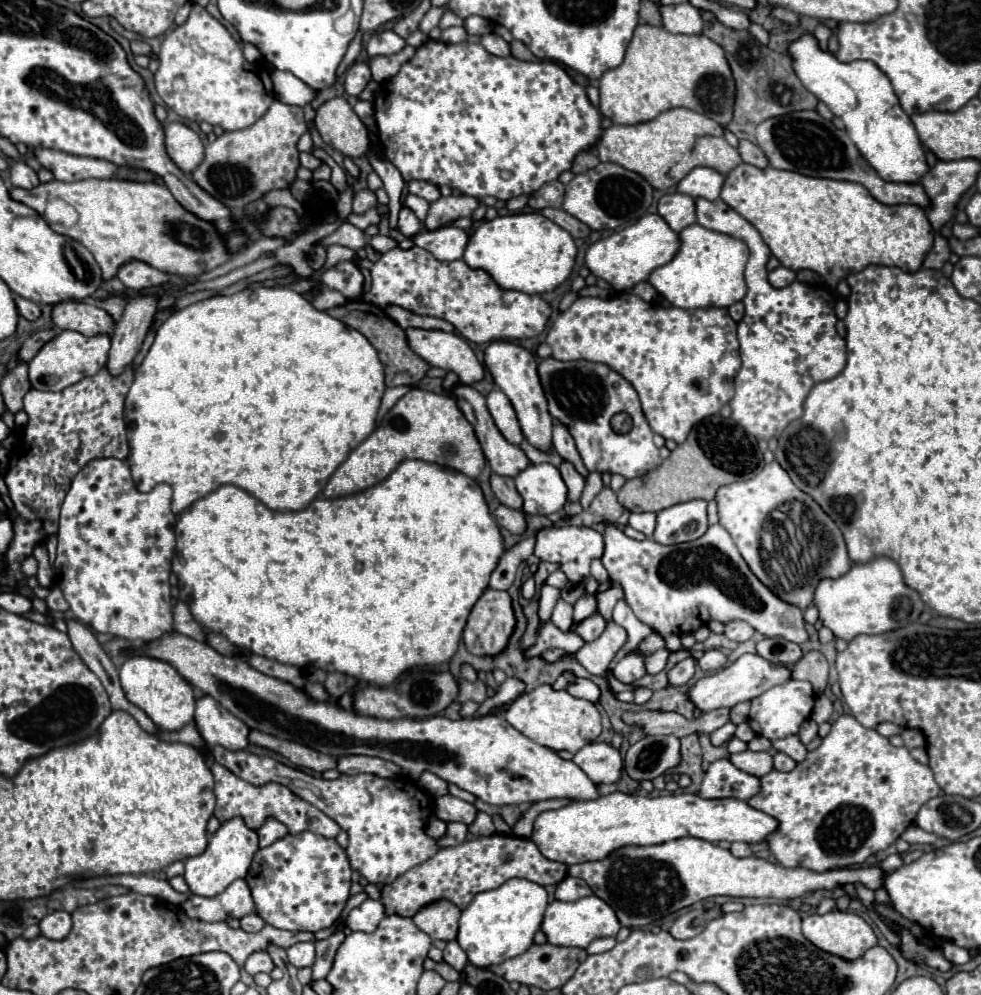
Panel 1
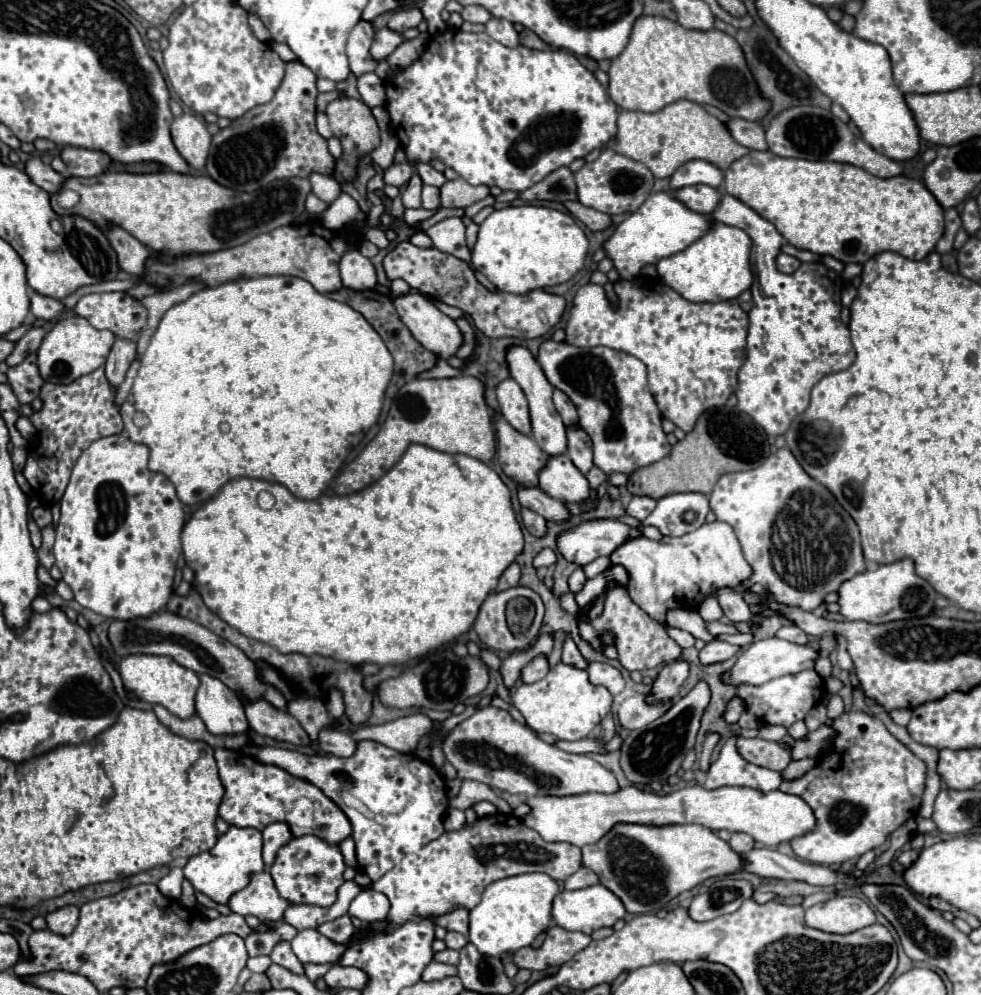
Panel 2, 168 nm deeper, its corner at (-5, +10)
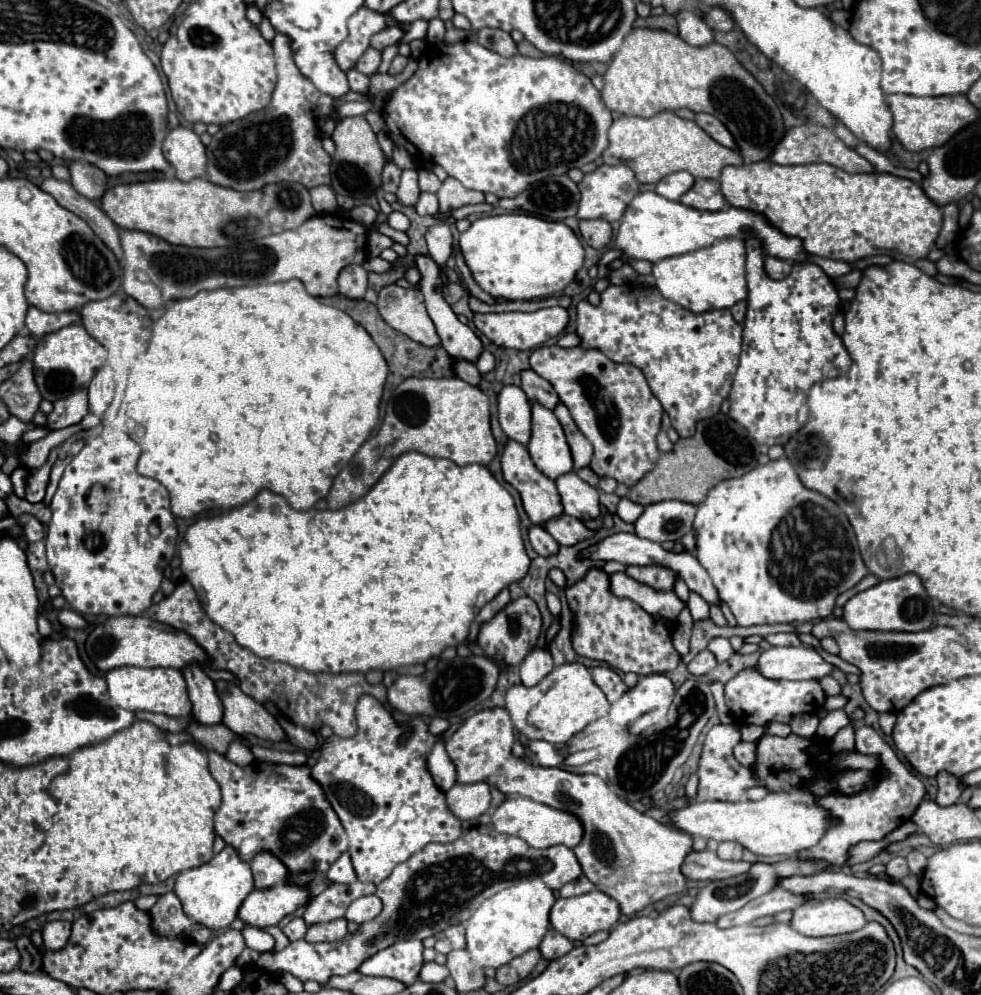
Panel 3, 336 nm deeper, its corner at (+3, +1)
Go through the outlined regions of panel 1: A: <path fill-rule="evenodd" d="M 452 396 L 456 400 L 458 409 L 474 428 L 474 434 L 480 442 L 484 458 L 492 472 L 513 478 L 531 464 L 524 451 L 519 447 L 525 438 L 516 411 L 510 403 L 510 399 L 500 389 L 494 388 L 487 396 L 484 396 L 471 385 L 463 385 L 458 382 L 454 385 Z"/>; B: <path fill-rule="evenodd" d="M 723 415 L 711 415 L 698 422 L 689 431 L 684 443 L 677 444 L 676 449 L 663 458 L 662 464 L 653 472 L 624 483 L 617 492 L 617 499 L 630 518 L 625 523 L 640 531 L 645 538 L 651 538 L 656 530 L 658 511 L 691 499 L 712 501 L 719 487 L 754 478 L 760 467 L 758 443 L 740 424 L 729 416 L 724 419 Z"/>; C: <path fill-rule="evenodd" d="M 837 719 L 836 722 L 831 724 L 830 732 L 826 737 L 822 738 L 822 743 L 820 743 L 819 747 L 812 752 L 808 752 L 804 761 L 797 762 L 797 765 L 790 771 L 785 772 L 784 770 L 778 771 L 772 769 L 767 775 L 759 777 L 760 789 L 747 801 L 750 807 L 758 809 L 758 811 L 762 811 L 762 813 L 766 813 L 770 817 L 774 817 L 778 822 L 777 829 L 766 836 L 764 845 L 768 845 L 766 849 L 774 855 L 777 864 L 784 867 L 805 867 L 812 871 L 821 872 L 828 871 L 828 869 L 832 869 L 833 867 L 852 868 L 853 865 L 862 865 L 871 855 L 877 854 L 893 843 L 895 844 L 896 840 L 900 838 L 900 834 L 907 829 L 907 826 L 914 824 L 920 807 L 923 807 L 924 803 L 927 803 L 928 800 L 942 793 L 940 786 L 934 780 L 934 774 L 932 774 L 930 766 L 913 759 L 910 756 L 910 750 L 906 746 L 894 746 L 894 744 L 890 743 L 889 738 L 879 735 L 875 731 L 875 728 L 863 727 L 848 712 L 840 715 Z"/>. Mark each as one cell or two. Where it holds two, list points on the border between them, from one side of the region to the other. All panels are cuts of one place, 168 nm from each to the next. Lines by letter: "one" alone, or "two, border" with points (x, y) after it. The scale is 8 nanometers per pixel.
A: two, border (486, 396), (485, 407), (495, 426), (507, 440), (518, 446)
B: two, border (627, 513), (629, 511), (650, 511), (656, 514)
C: one

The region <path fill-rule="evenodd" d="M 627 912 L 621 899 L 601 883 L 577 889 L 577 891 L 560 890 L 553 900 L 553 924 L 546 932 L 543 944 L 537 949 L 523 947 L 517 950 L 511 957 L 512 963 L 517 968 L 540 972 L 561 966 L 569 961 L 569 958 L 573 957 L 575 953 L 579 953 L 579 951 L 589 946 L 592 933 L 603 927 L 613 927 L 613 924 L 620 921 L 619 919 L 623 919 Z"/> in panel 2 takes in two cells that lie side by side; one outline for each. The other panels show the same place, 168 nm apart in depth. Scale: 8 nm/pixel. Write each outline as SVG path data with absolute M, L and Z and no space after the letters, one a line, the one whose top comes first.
M601 883L577 889L577 891L560 890L557 896L554 897L552 904L554 924L568 931L578 931L590 936L603 927L613 927L613 924L620 921L619 919L623 919L627 912L621 899Z
M553 923L541 947L523 947L513 954L511 960L517 968L541 972L566 963L575 953L588 947L591 940L590 935L568 931Z

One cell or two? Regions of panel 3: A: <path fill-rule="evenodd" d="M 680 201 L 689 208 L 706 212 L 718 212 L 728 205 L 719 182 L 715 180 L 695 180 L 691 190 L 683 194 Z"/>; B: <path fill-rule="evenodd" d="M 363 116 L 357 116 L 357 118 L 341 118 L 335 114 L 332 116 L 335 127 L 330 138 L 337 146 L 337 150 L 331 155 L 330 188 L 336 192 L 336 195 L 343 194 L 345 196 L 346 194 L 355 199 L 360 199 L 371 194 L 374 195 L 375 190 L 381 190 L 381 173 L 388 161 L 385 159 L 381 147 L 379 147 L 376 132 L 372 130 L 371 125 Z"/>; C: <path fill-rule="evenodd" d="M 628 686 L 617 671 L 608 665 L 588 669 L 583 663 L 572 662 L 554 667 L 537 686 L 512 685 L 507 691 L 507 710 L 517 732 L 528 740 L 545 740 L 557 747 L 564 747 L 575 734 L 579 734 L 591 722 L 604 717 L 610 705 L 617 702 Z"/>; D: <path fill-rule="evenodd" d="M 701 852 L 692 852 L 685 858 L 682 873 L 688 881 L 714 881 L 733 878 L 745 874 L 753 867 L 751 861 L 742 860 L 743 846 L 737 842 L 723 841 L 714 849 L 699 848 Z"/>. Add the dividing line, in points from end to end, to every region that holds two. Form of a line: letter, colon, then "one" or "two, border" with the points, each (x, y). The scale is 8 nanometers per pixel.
A: one
B: one
C: two, border (590, 669), (592, 680), (610, 704)
D: two, border (714, 849), (716, 854), (722, 859), (741, 860)

